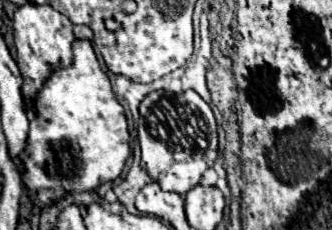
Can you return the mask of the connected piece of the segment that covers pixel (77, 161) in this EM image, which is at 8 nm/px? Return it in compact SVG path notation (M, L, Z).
M75 39L73 53L75 53L73 65L67 69L57 69L35 97L37 117L35 121L31 121L27 149L23 155L27 169L21 179L23 179L23 185L31 191L33 203L37 209L49 205L55 199L61 199L67 193L65 187L75 187L77 191L81 191L81 189L87 189L87 183L89 183L89 187L95 189L97 185L117 179L131 153L125 109L115 97L109 77L103 73L97 61L97 55L91 47L91 41Z

